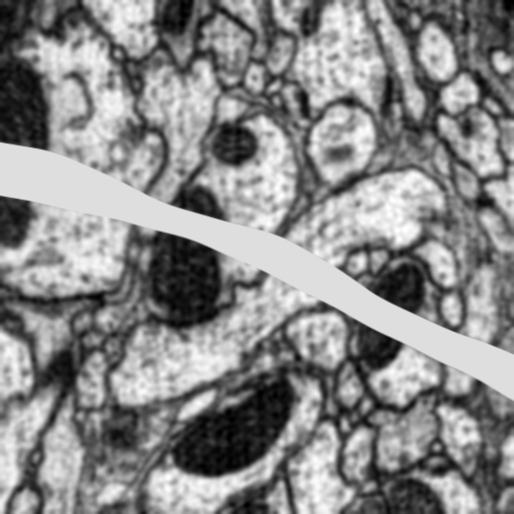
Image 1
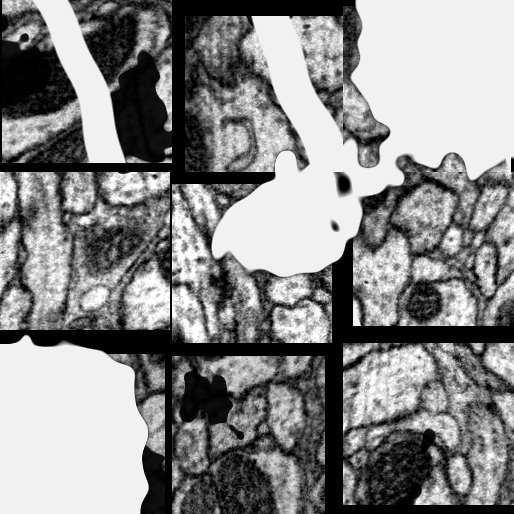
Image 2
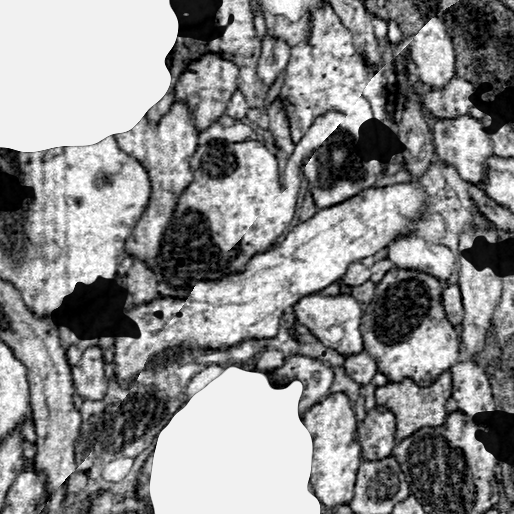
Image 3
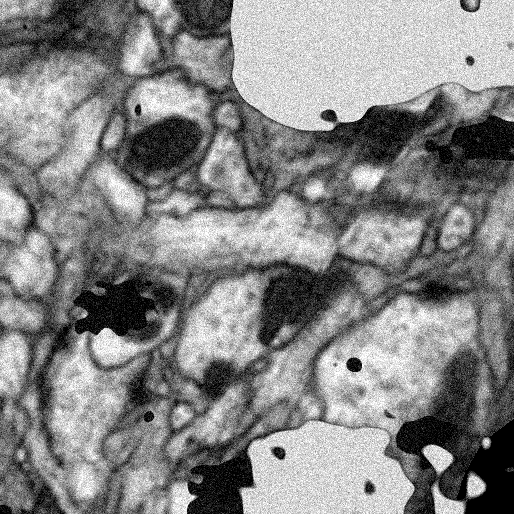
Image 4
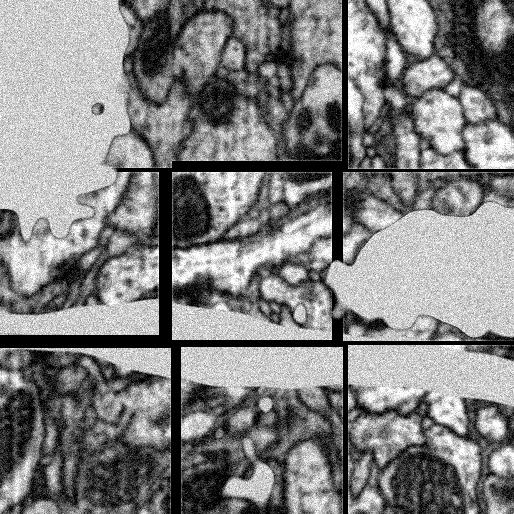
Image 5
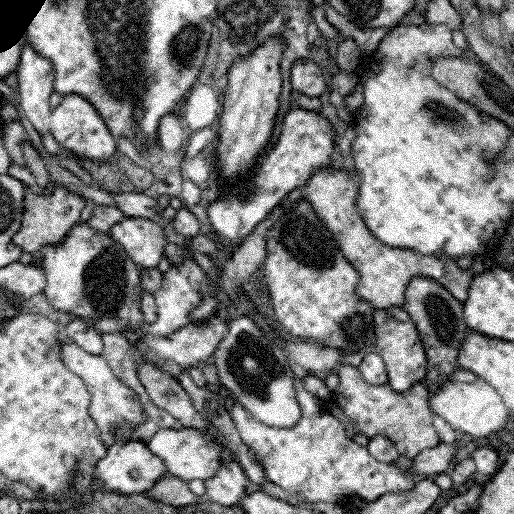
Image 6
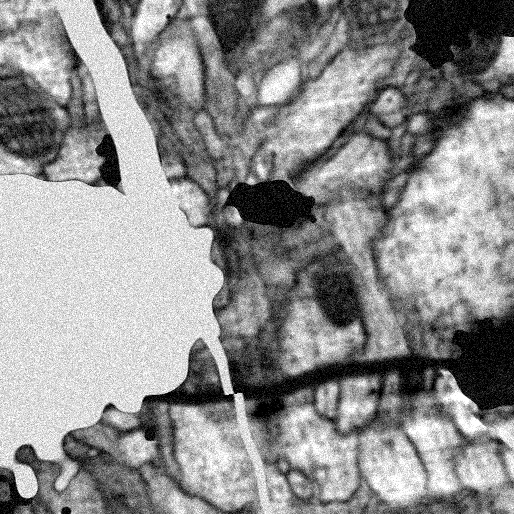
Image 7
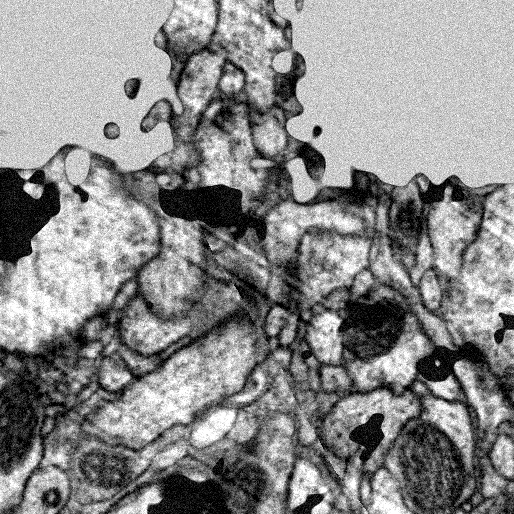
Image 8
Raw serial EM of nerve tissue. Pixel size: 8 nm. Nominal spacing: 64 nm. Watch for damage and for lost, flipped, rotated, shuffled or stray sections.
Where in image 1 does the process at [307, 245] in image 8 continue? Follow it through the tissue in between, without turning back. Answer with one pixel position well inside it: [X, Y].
[359, 262]

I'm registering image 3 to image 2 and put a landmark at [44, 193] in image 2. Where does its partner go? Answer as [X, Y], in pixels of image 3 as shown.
[57, 381]

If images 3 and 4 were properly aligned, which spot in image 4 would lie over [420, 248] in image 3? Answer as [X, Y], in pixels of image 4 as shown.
[114, 193]

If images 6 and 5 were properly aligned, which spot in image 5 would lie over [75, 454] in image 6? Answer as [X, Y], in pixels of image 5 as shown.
[513, 188]

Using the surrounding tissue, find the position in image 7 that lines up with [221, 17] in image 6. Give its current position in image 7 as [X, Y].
[343, 11]

